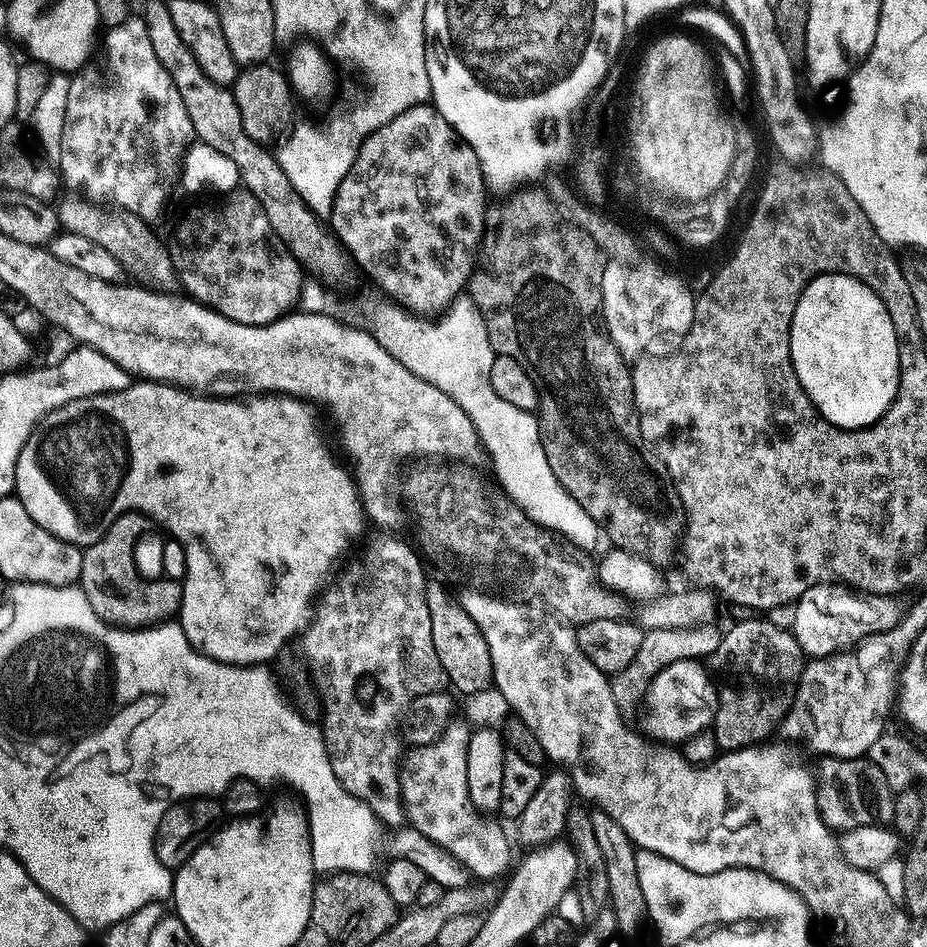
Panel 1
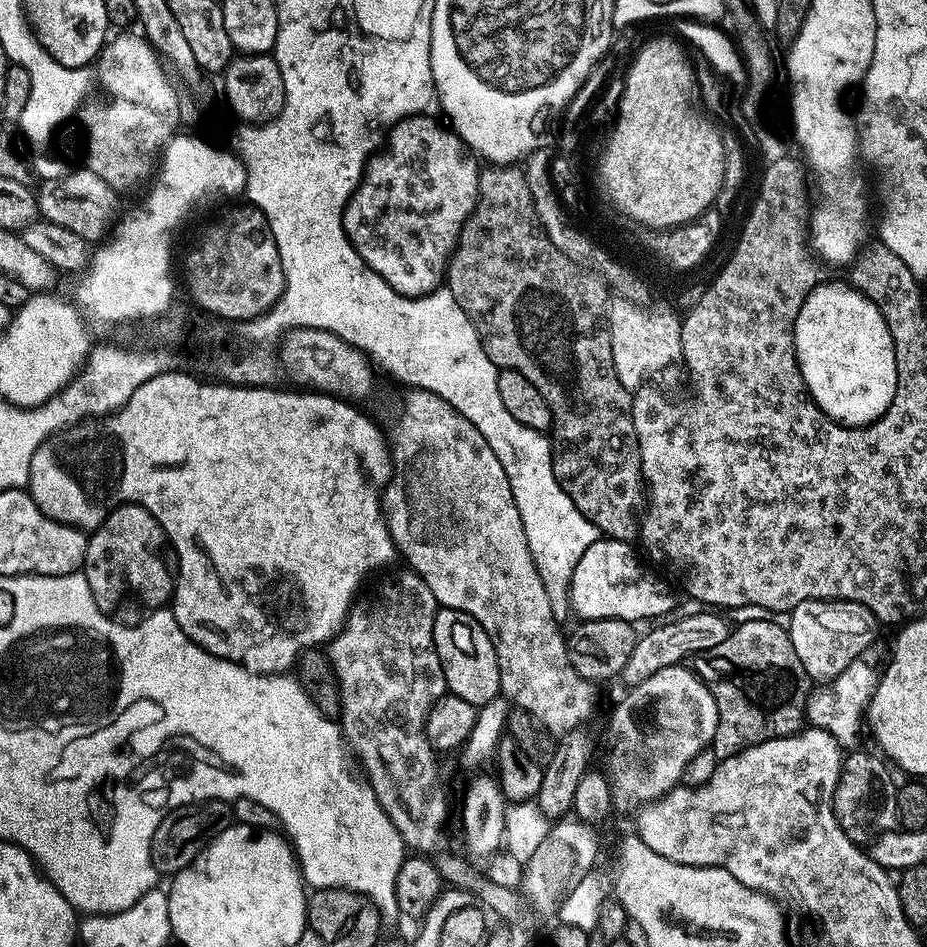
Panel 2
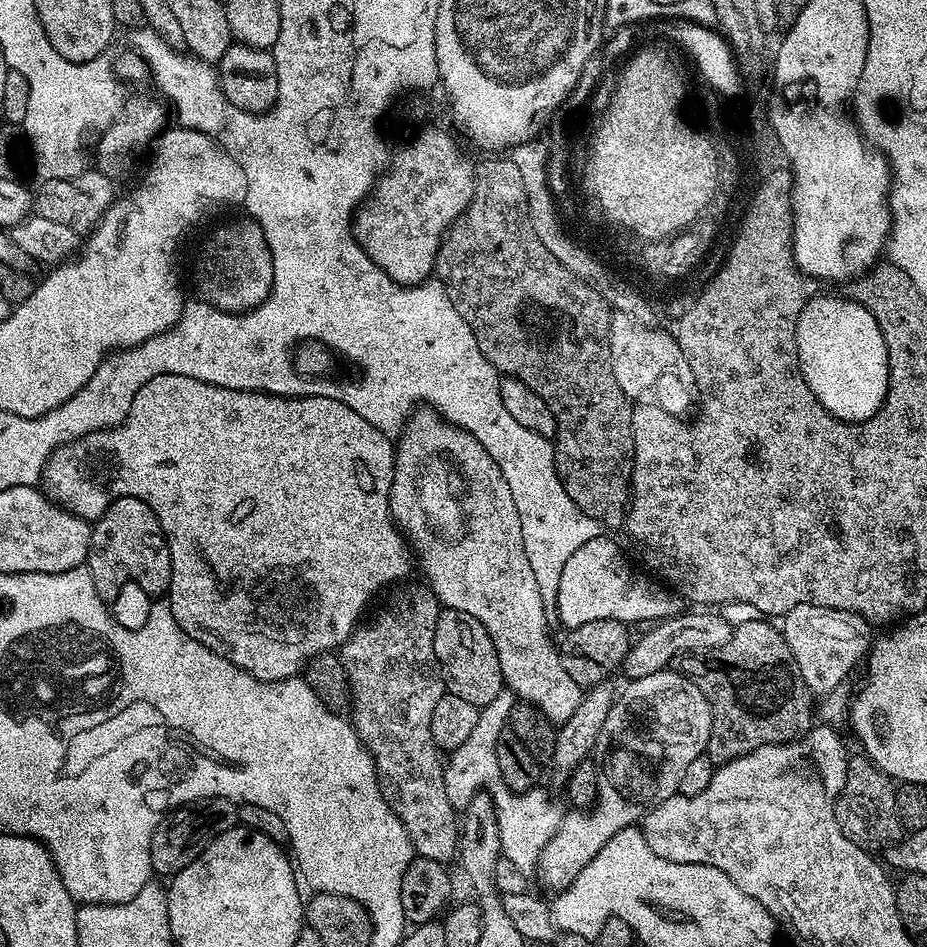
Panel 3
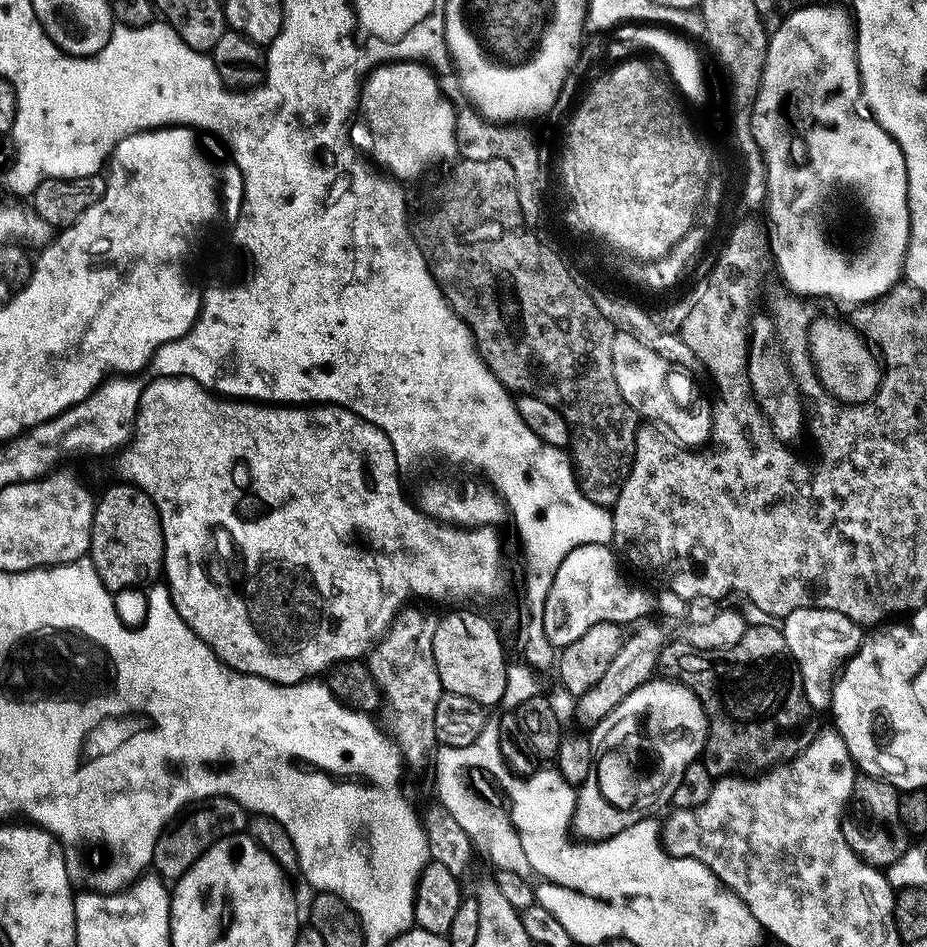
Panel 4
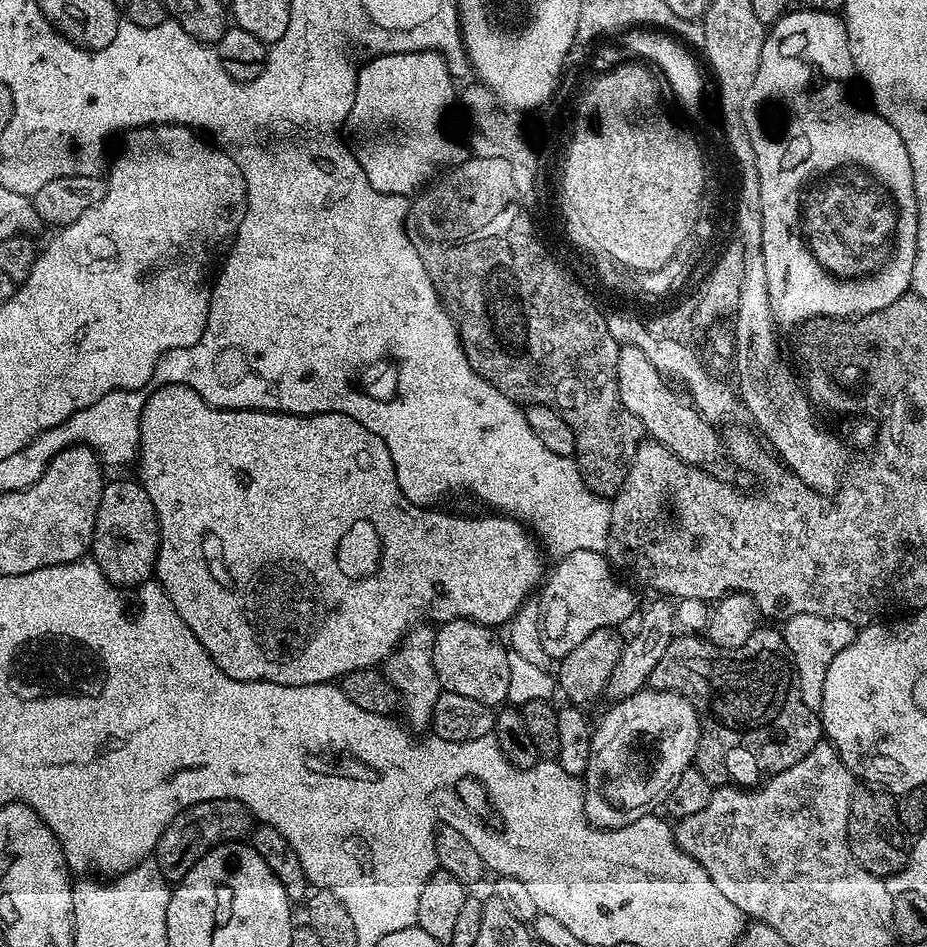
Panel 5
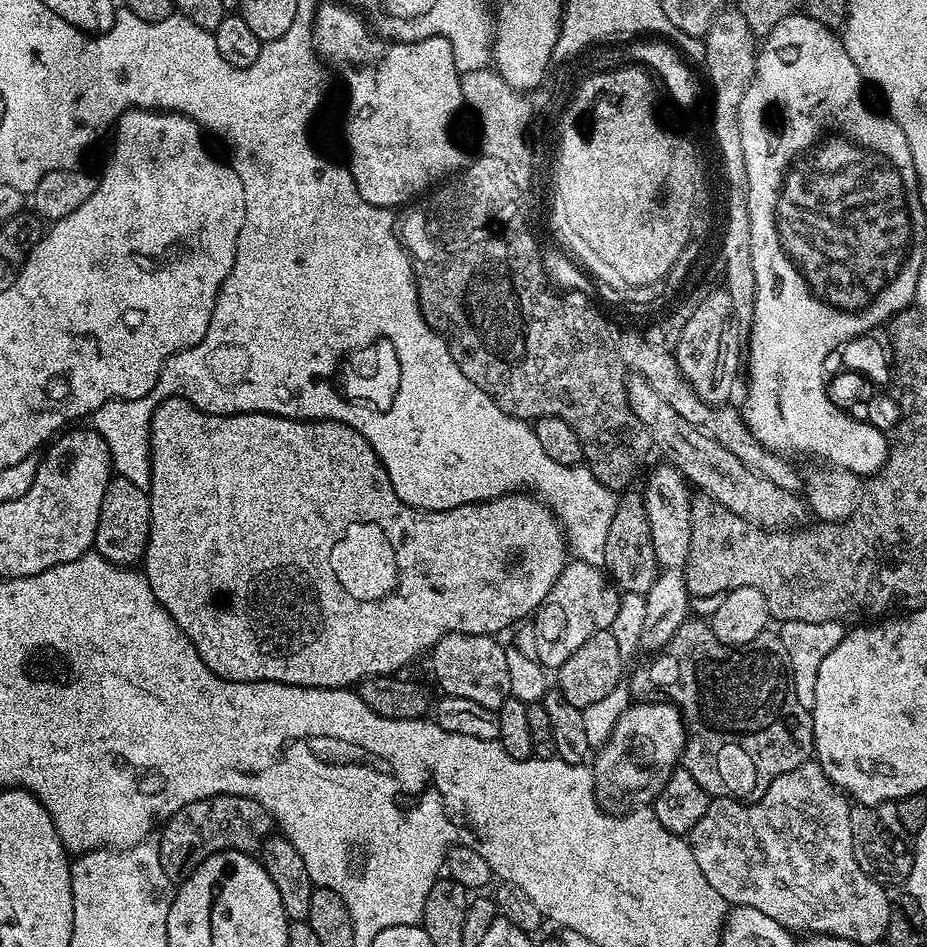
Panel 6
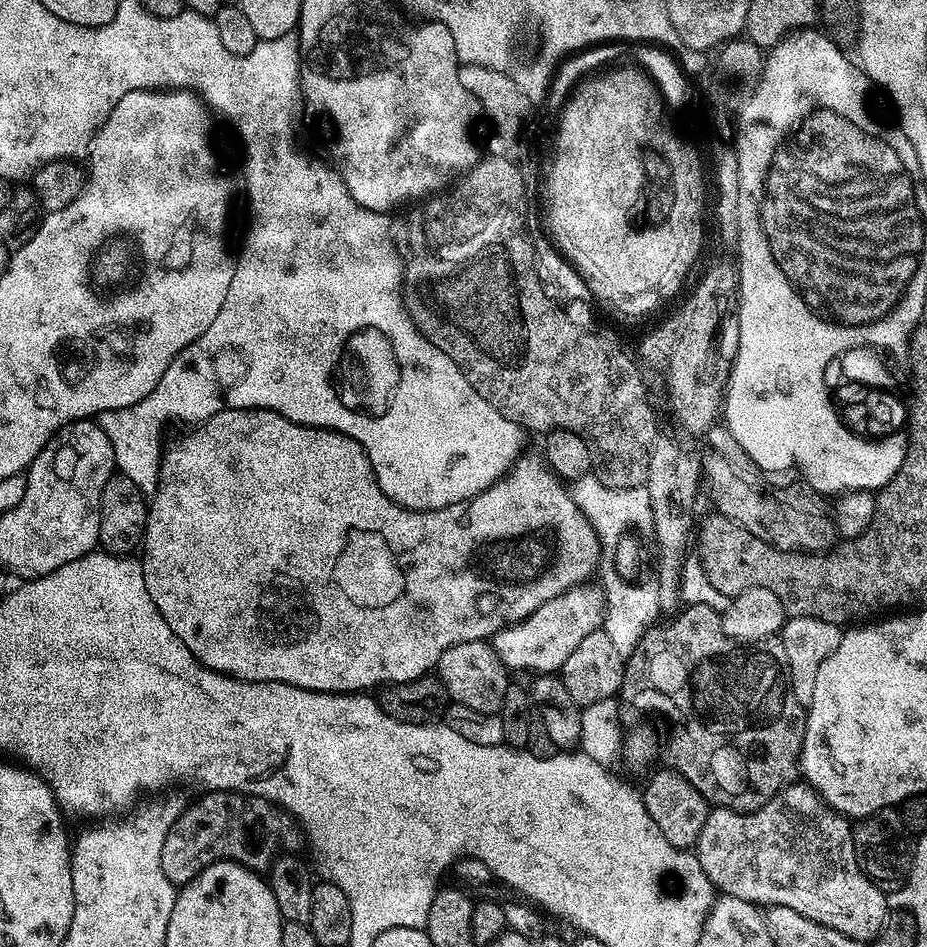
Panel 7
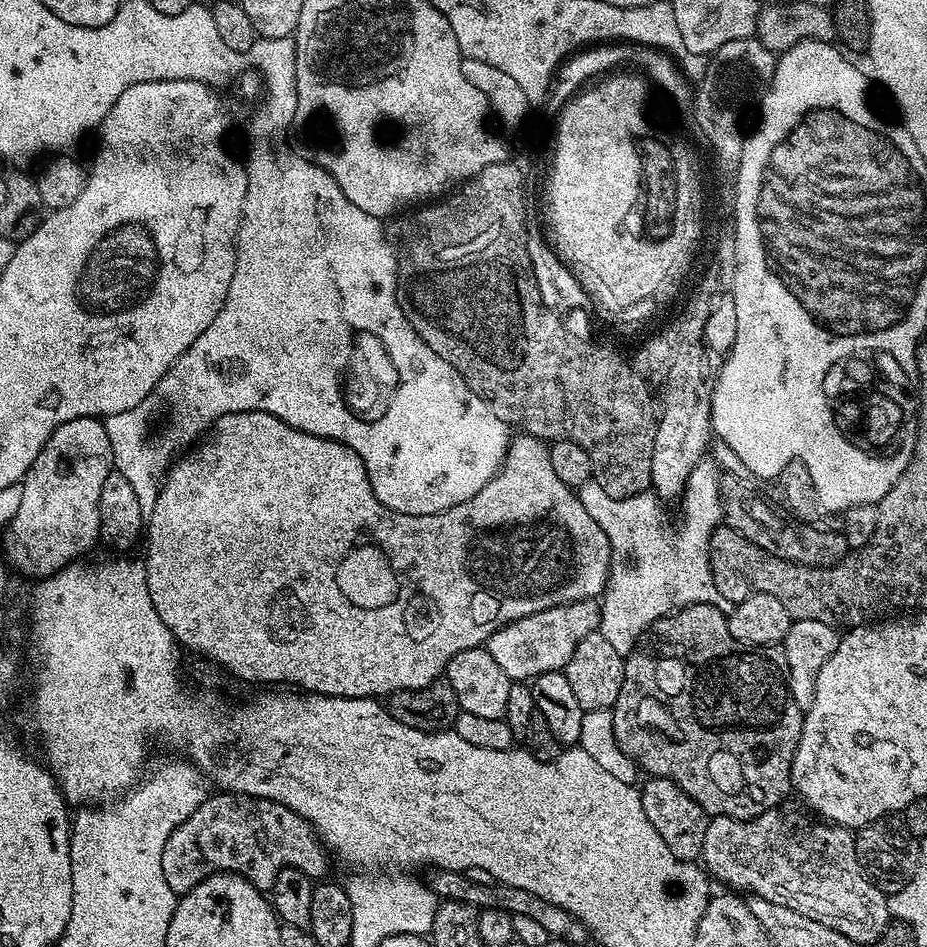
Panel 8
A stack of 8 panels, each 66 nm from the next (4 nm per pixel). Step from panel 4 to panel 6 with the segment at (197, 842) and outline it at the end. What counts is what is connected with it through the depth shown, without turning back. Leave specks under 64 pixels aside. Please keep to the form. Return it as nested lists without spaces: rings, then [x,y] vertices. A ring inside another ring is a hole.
[[[211,796],[182,806],[182,810],[175,812],[159,832],[158,858],[162,862],[162,870],[168,880],[179,882],[206,858],[219,852],[238,850],[255,853],[273,835],[274,821],[257,800],[245,796]]]

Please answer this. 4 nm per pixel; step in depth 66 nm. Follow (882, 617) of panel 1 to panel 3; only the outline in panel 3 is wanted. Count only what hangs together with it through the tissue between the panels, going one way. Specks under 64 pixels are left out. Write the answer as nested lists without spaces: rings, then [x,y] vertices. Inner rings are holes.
[[[813,604],[794,606],[783,617],[782,631],[809,692],[820,698],[835,693],[839,689],[836,687],[855,670],[860,659],[861,663],[869,655],[874,644],[873,625],[857,612]]]

